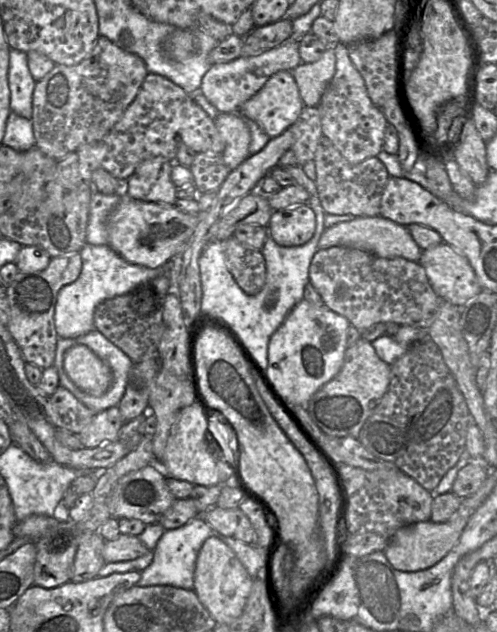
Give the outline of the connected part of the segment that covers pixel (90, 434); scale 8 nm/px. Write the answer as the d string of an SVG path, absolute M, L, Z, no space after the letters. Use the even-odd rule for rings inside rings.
M118 406L95 413L91 422L78 434L85 448L96 448L114 440L126 421Z

